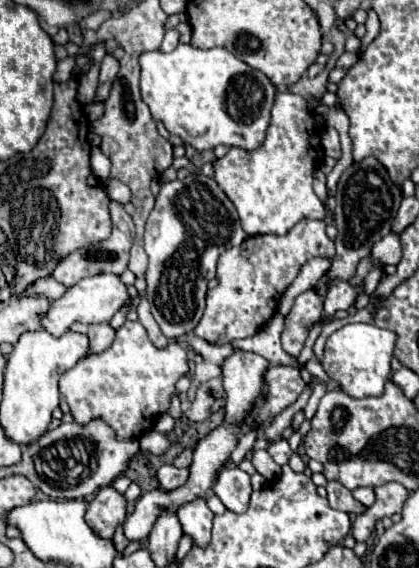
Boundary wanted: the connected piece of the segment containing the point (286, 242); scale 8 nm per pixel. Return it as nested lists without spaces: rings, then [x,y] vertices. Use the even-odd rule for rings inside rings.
[[[301,220],[285,236],[249,236],[241,246],[225,250],[217,262],[217,286],[207,290],[207,308],[195,328],[195,336],[209,344],[229,344],[257,334],[277,310],[285,288],[301,266],[315,256],[335,256],[335,246],[325,234],[323,220]]]

